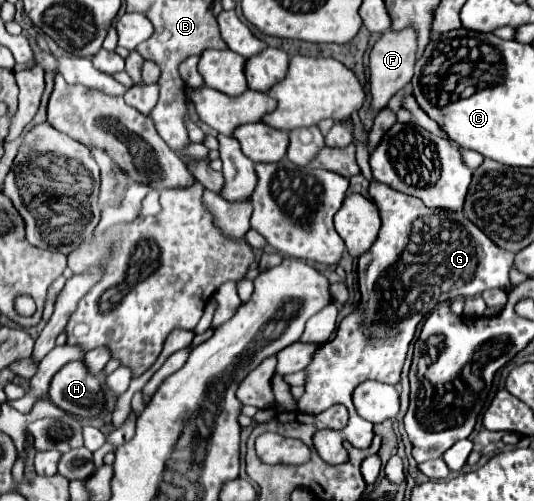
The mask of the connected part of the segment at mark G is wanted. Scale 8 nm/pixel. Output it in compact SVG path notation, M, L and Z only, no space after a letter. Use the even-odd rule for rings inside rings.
M378 181L370 183L368 193L380 209L382 227L372 249L358 259L359 310L340 321L334 339L318 345L318 351L306 367L306 391L298 399L298 409L308 415L322 413L336 403L348 407L349 420L344 429L320 429L312 437L318 455L332 465L346 461L346 449L342 447L344 439L358 449L370 446L373 424L358 417L352 391L366 379L392 385L400 381L402 365L418 323L428 315L428 301L474 297L494 287L508 291L510 271L514 267L514 253L498 249L498 245L494 245L462 211L430 209L420 199ZM380 341L386 341L386 345L370 345Z

